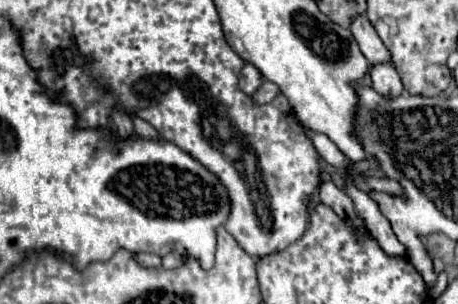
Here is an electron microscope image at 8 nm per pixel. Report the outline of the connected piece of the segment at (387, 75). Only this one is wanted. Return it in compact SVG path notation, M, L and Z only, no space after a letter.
M389 62L373 64L369 70L369 76L371 76L371 86L379 94L387 94L387 96L403 94L403 84L401 84L399 74L395 72L393 64L389 64Z

